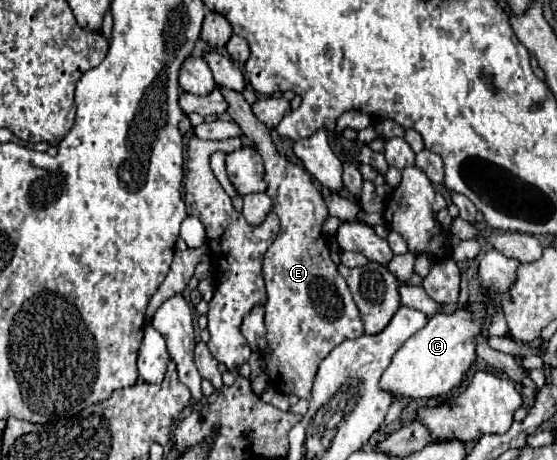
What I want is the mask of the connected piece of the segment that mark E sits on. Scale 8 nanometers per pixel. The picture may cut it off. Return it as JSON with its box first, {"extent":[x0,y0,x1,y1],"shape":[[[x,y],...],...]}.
{"extent":[217,85,363,399],"shape":[[[217,85],[217,89],[223,93],[223,97],[227,101],[227,113],[233,117],[233,121],[237,121],[241,131],[255,141],[257,151],[263,157],[267,185],[269,185],[267,195],[271,197],[273,211],[279,215],[279,221],[281,221],[281,231],[263,257],[263,279],[265,279],[265,287],[267,287],[267,303],[265,303],[267,349],[263,353],[263,359],[267,363],[265,373],[267,373],[269,385],[275,391],[285,393],[285,395],[293,393],[299,399],[311,399],[311,385],[313,385],[319,363],[345,339],[361,337],[363,323],[361,323],[357,305],[351,297],[349,285],[343,279],[343,275],[339,273],[337,265],[331,261],[329,249],[321,237],[321,223],[329,217],[327,205],[323,203],[323,193],[317,189],[311,175],[303,167],[289,163],[283,155],[277,153],[275,145],[271,143],[269,129],[263,123],[259,123],[259,119],[255,119],[255,115],[251,113],[251,105],[243,99],[243,95],[239,91],[231,91],[221,85]]]}

